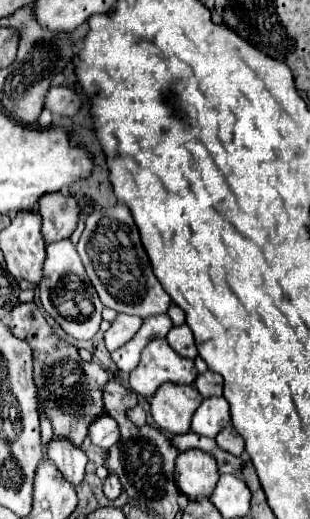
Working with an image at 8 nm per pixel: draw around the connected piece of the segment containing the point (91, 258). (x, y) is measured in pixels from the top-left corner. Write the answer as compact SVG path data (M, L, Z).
M117 203L113 207L101 207L87 217L85 231L77 245L77 253L105 307L115 309L117 313L137 315L141 319L161 315L169 309L171 297L155 279L149 257L139 239L137 225L131 217L131 211L123 203Z

